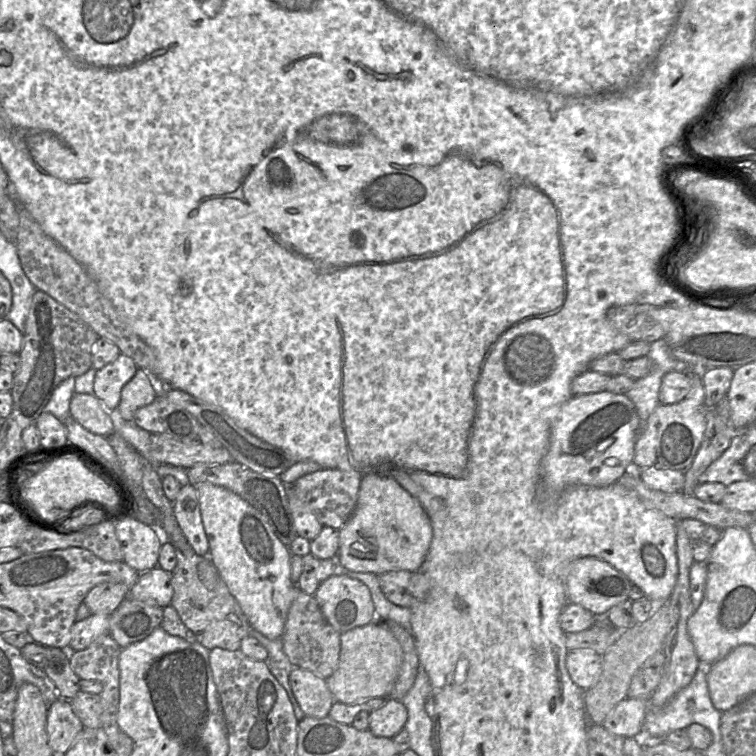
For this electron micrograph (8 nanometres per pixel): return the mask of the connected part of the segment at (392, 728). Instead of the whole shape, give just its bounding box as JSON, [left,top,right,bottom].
[369,698,407,738]

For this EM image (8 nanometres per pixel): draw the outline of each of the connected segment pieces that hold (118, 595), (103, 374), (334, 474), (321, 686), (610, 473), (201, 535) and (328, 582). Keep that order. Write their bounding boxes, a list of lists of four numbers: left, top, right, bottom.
[[83,582,130,615],[93,354,137,411],[292,469,362,530],[289,667,335,718],[541,391,638,493],[173,487,209,556],[314,576,376,634]]

